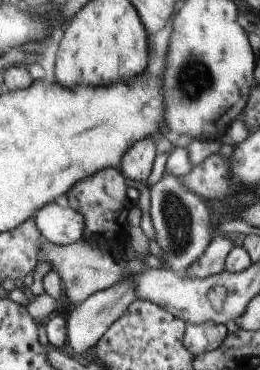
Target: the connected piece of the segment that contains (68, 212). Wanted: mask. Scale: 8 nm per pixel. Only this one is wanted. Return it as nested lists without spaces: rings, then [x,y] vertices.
[[[59,202],[49,203],[33,216],[33,222],[44,241],[56,245],[68,245],[83,239],[83,216]]]

